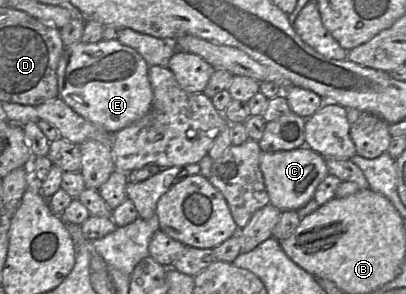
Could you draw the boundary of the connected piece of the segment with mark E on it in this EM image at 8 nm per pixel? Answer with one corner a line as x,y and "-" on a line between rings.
115,40
85,44
81,41
65,46
57,68
59,97
86,120
114,134
141,119
150,109
153,91
149,81
149,65
133,48

